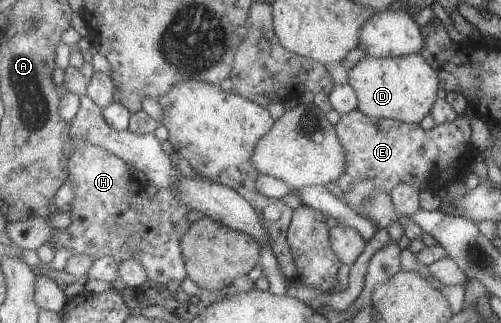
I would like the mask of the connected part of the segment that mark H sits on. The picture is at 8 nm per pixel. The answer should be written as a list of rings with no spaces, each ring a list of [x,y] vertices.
[[[74,143],[74,153],[68,166],[68,183],[74,188],[75,198],[70,208],[70,225],[54,231],[50,246],[56,250],[67,248],[76,257],[100,258],[104,256],[123,261],[138,260],[146,268],[149,279],[164,286],[170,281],[182,282],[189,278],[183,254],[183,238],[192,228],[187,214],[192,210],[188,202],[171,188],[160,188],[154,196],[146,194],[146,188],[134,175],[134,168],[124,158],[112,154],[98,144]]]

